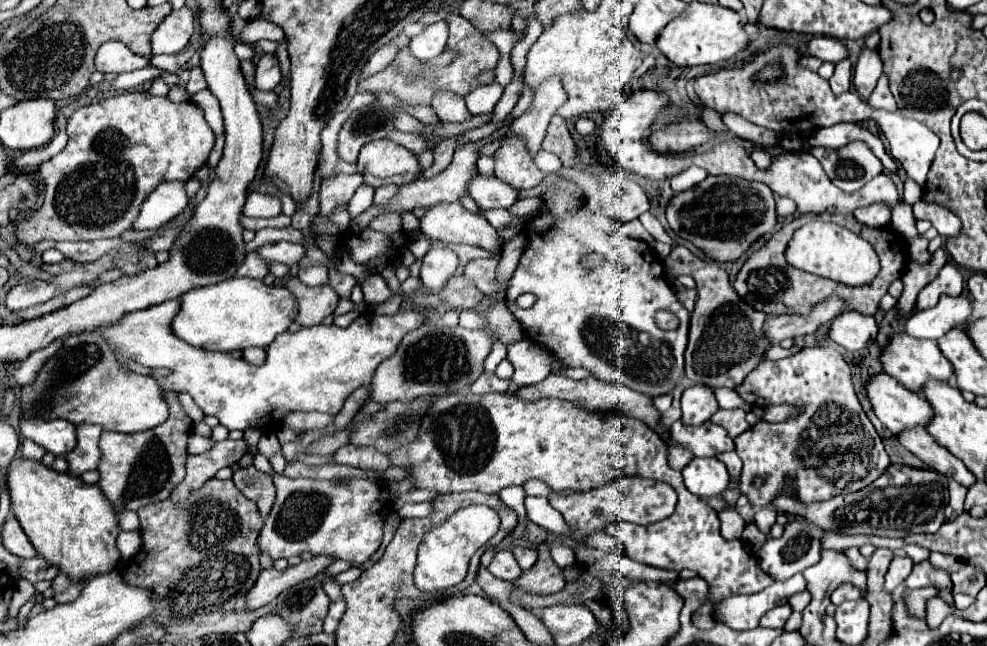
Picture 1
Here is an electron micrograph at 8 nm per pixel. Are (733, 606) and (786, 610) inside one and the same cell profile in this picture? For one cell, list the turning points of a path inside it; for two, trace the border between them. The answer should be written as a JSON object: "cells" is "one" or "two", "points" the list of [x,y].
{"cells":"two","points":[[760,626],[762,617],[768,611],[788,602]]}

